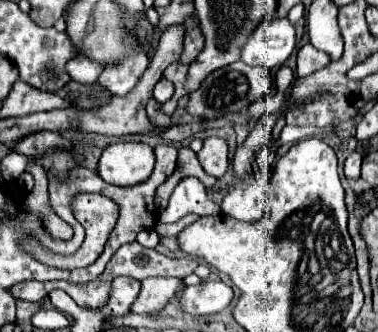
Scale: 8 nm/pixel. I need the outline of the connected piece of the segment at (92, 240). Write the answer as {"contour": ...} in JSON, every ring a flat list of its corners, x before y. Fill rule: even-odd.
{"contour":[[75,194,75,198,71,200,71,212,75,214,77,222,79,222,79,224,85,228,85,232,87,232,85,244,81,244,81,248,79,248,75,254,61,256,61,254,47,252,47,250,39,244,39,240,35,240,35,238,25,238,25,240,21,240,21,242,19,242,19,244,21,244,21,250,23,250,27,256,31,256,31,258,35,258,35,260,39,260,39,262,43,262,43,264,47,264,47,266,63,268,63,270,75,270,75,268,85,268,85,266,93,264,93,262,99,258,99,254,103,252,105,242,107,242,107,238,109,238,109,234,111,234,111,230,113,230,113,226,115,226,115,218,117,218,117,214,119,214,119,212,117,212,117,206,115,206,115,202,111,202,109,198,103,198,101,194]]}

